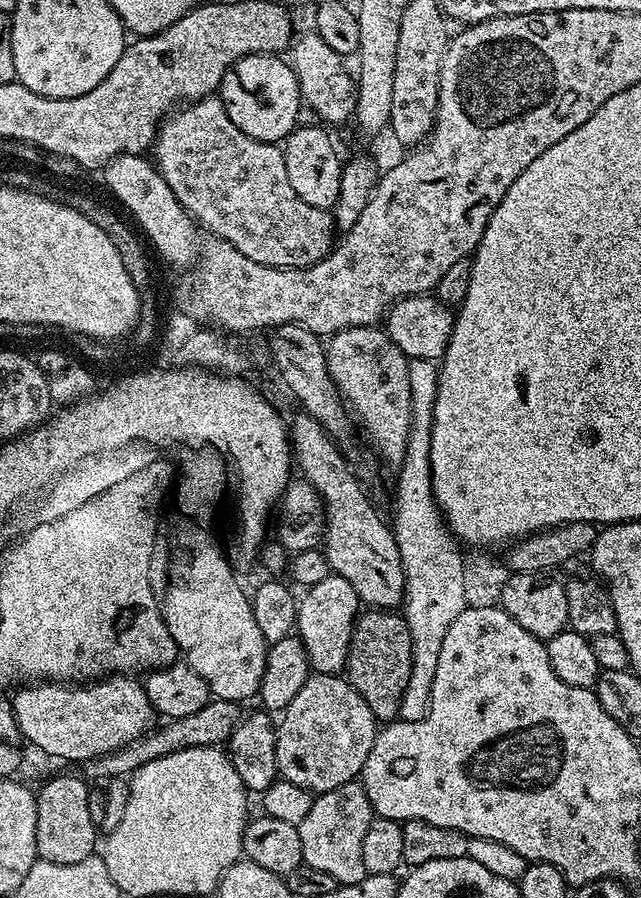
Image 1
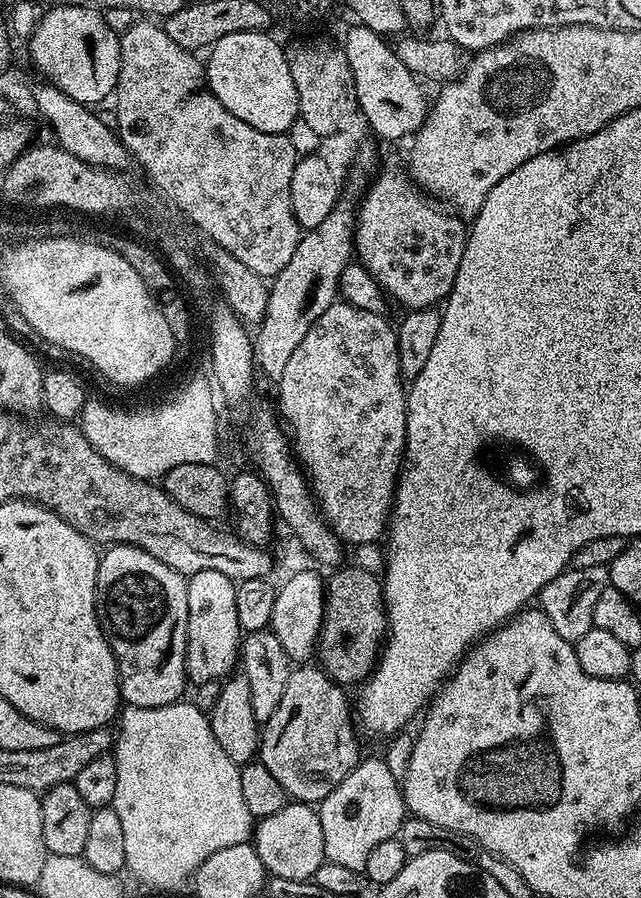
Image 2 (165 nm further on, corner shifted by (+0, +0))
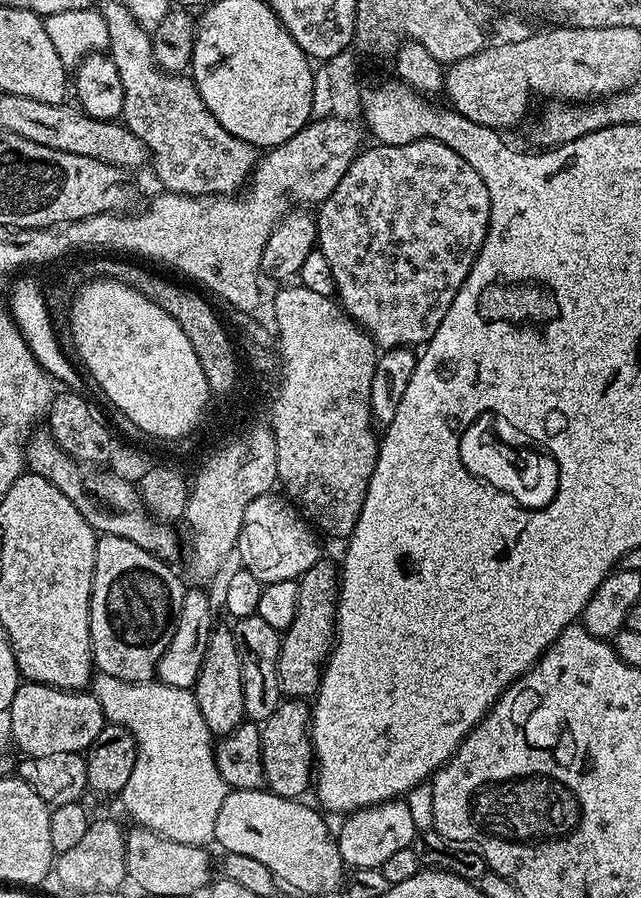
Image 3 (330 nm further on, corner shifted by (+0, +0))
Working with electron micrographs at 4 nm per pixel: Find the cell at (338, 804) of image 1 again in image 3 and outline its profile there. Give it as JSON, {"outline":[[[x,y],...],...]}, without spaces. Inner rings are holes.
{"outline":[[[403,799],[385,800],[383,804],[372,804],[369,808],[359,808],[357,812],[349,812],[343,817],[344,825],[336,836],[336,845],[342,854],[345,865],[354,868],[379,868],[386,858],[390,858],[398,850],[412,847],[412,839],[416,836],[418,825],[416,816]]]}

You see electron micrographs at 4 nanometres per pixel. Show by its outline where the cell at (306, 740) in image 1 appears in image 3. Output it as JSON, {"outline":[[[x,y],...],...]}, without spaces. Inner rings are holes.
{"outline":[[[284,698],[270,714],[268,720],[263,721],[260,729],[262,738],[262,762],[264,763],[264,783],[267,791],[285,796],[291,800],[303,797],[303,792],[309,791],[314,780],[314,757],[312,754],[312,742],[310,739],[310,708],[303,699]]]}

